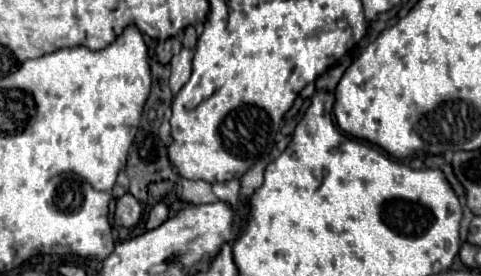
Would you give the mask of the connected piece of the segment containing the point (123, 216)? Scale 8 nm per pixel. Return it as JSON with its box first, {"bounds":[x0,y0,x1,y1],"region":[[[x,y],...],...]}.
{"bounds":[114,194,142,228],"region":[[[124,194],[122,198],[118,198],[116,212],[114,212],[116,226],[132,228],[140,220],[140,214],[142,214],[142,206],[132,194]]]}

